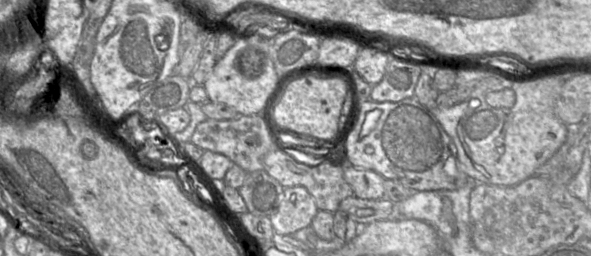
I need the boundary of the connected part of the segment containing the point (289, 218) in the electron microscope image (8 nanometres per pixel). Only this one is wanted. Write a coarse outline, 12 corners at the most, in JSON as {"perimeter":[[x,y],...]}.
{"perimeter":[[303,186],[287,187],[269,216],[276,235],[311,225],[318,212]]}

